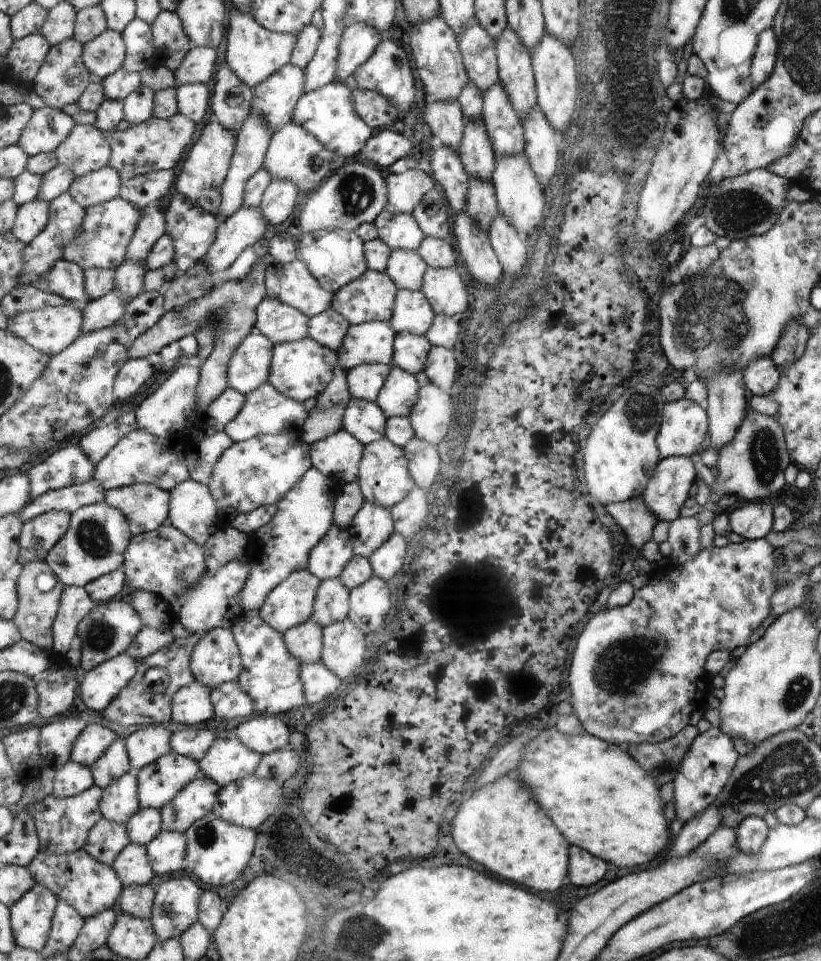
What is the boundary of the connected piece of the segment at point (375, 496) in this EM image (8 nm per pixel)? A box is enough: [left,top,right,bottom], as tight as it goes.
[357,436,416,510]

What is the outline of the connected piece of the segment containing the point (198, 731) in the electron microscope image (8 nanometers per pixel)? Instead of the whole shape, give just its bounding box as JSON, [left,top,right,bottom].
[173,728,219,760]

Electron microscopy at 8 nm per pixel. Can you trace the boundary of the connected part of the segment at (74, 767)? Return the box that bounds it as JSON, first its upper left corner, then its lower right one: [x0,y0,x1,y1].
[54,761,96,797]

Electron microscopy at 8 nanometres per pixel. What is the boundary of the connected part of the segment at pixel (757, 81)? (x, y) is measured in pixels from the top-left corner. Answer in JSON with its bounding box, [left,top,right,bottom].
[750,28,779,90]

